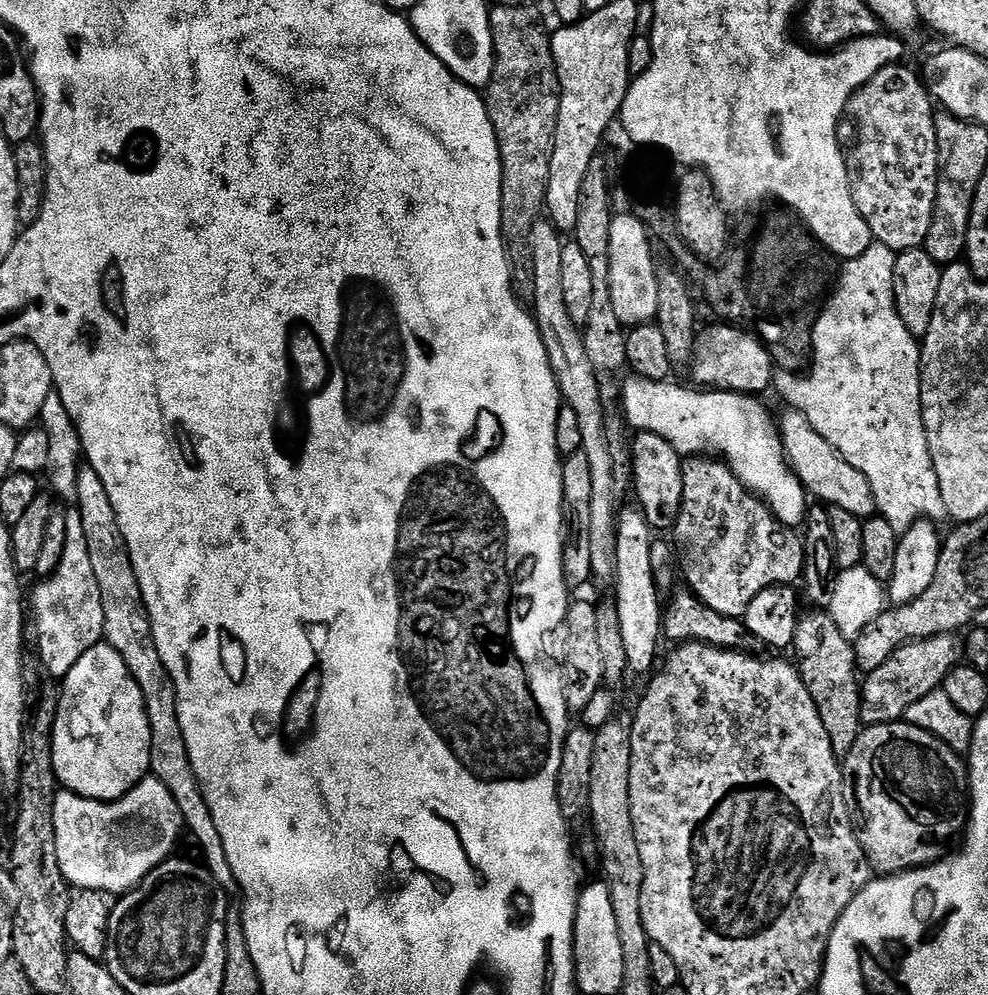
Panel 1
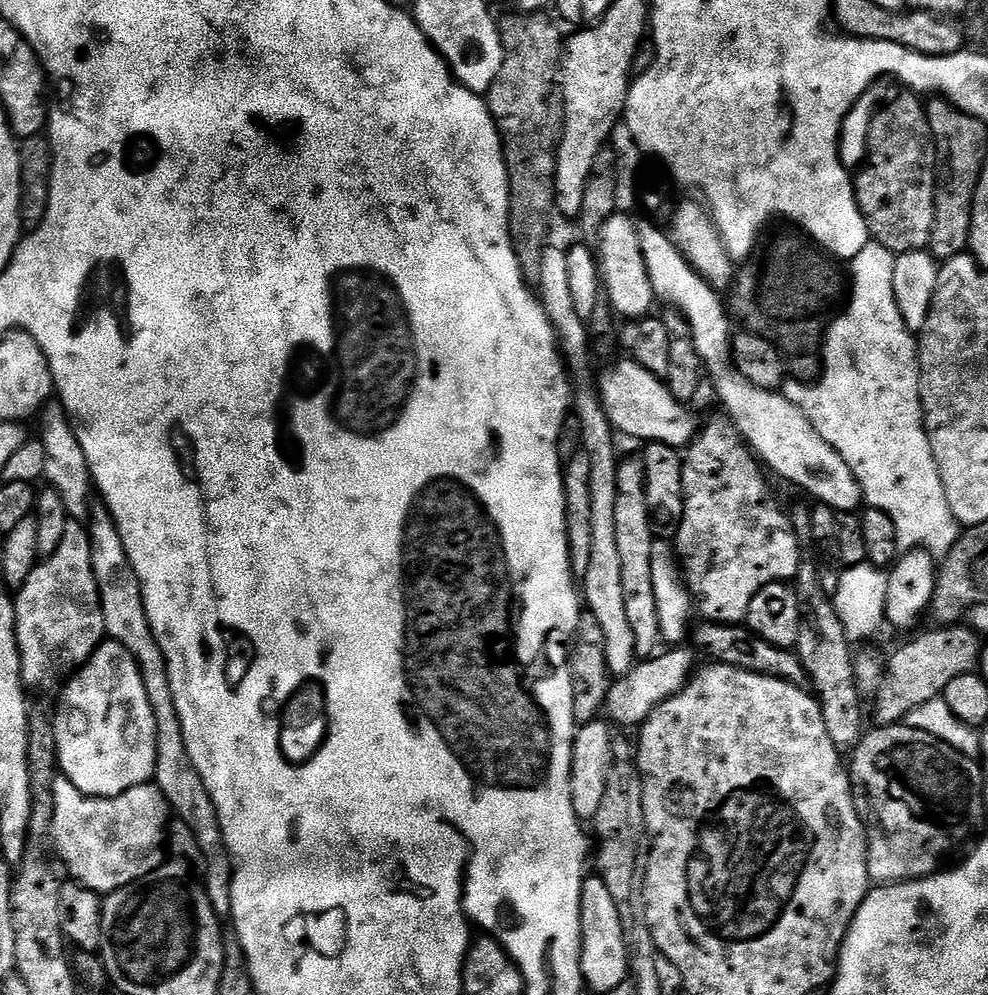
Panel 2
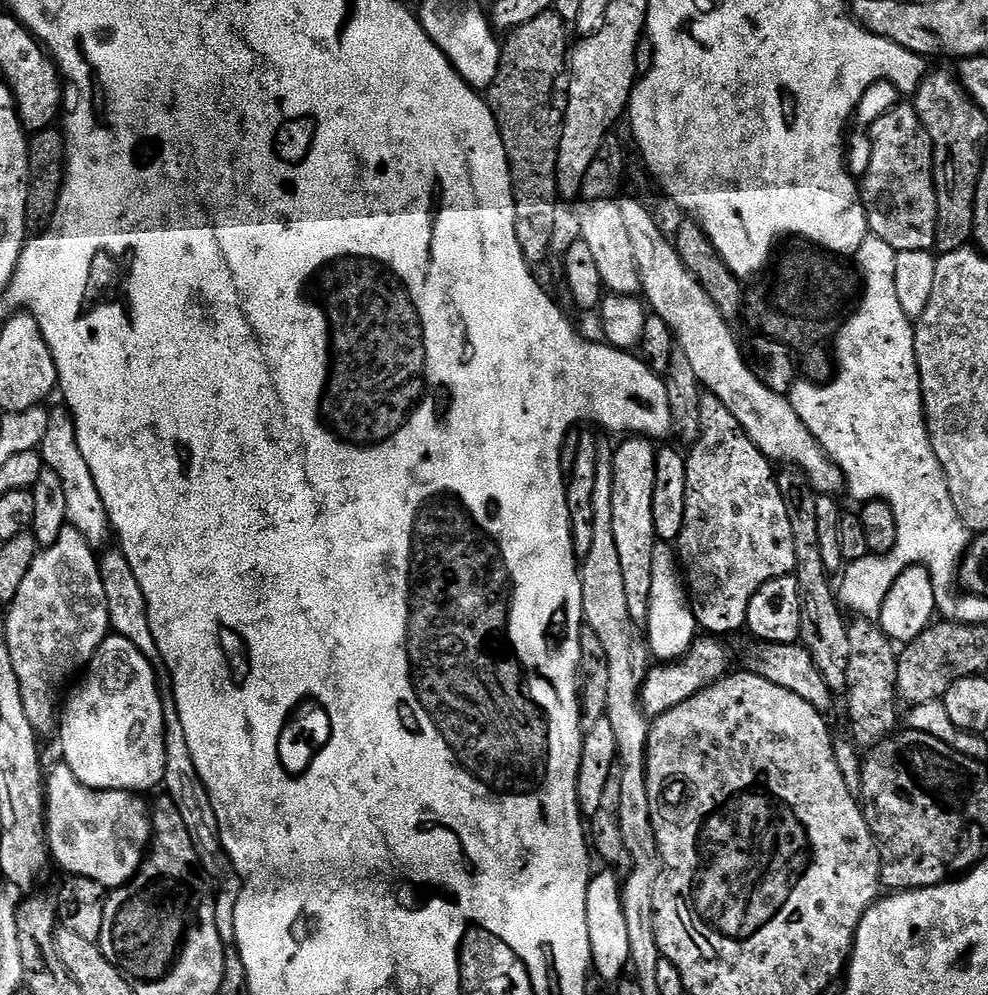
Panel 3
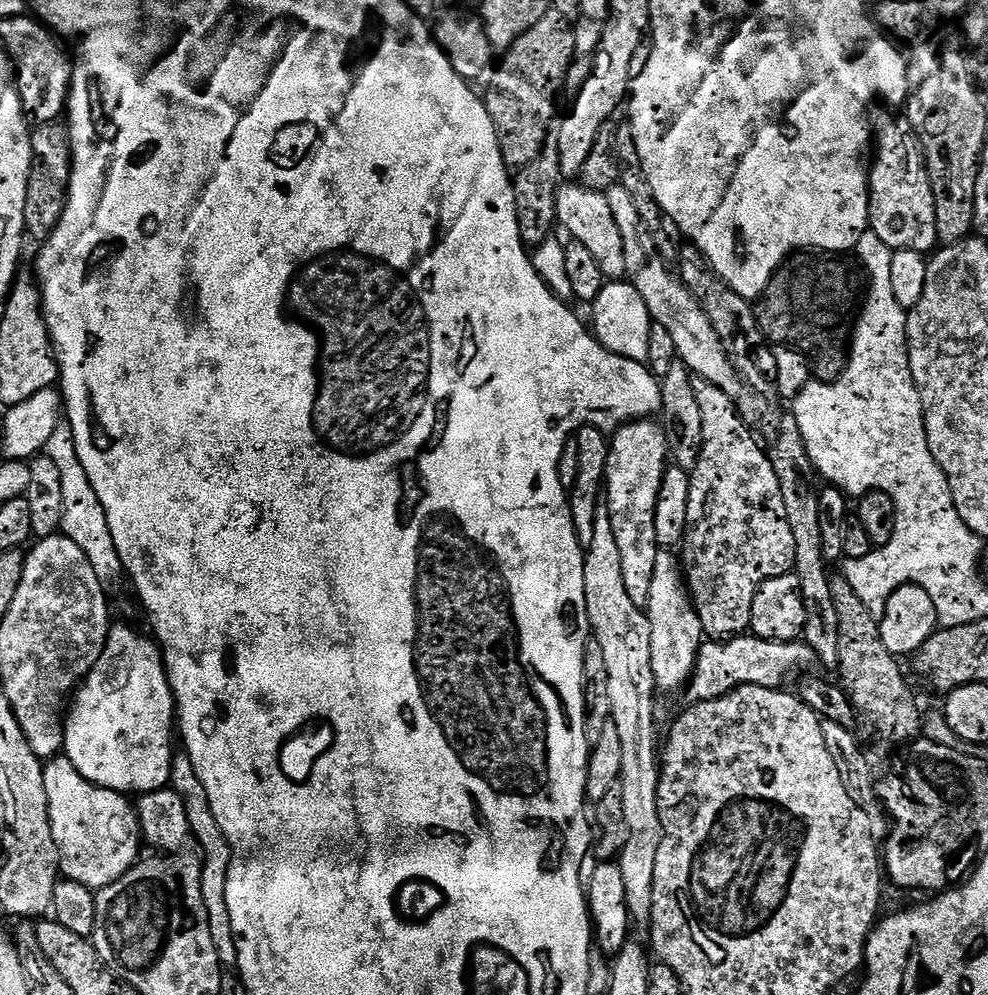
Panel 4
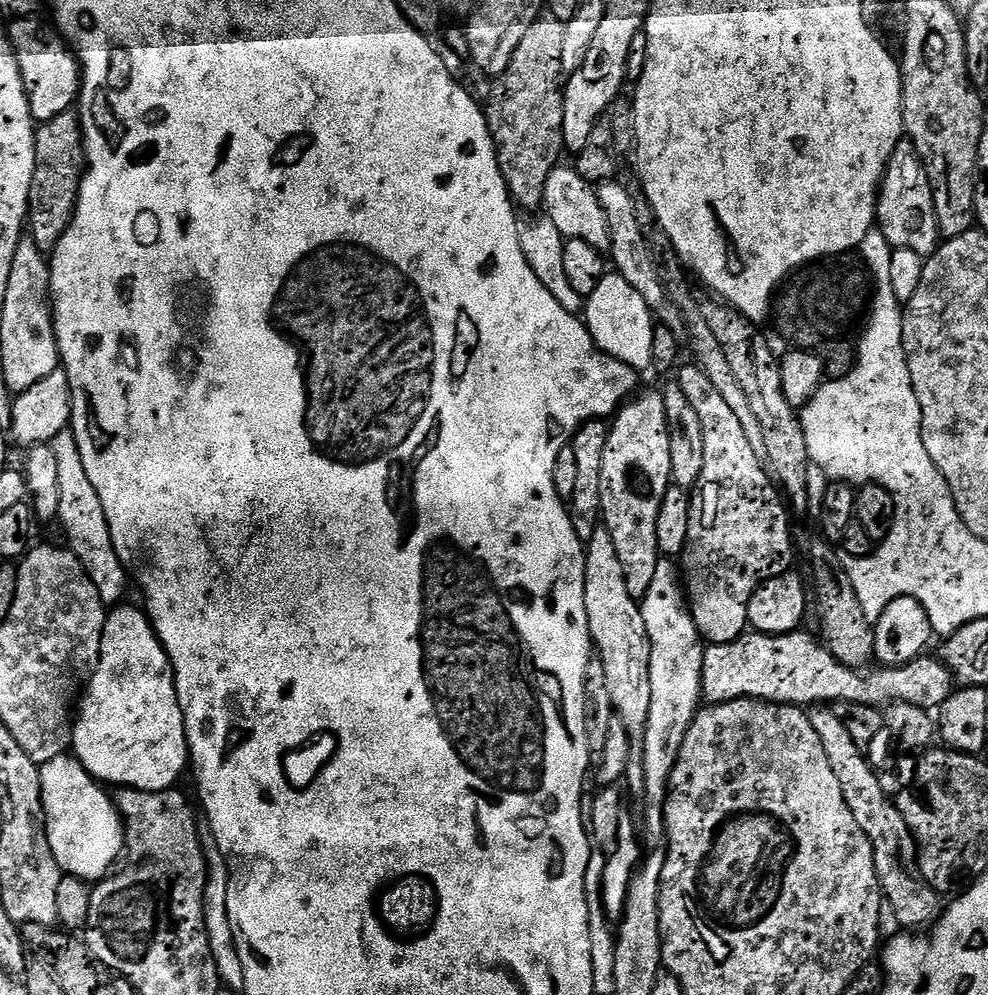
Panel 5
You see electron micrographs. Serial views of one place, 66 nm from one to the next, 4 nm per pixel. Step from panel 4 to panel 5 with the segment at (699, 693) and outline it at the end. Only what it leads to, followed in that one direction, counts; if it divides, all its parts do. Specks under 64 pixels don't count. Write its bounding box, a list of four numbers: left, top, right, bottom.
[702,630,954,710]

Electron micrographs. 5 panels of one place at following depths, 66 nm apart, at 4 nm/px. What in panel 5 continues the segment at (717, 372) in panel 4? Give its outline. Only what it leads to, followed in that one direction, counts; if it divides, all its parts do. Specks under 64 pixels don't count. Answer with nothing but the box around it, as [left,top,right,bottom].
[596,182,685,333]

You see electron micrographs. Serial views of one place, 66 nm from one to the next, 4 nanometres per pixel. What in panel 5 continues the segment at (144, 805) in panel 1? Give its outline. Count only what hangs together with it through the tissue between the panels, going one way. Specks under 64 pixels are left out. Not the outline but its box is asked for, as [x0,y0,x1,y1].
[40,754,126,882]

